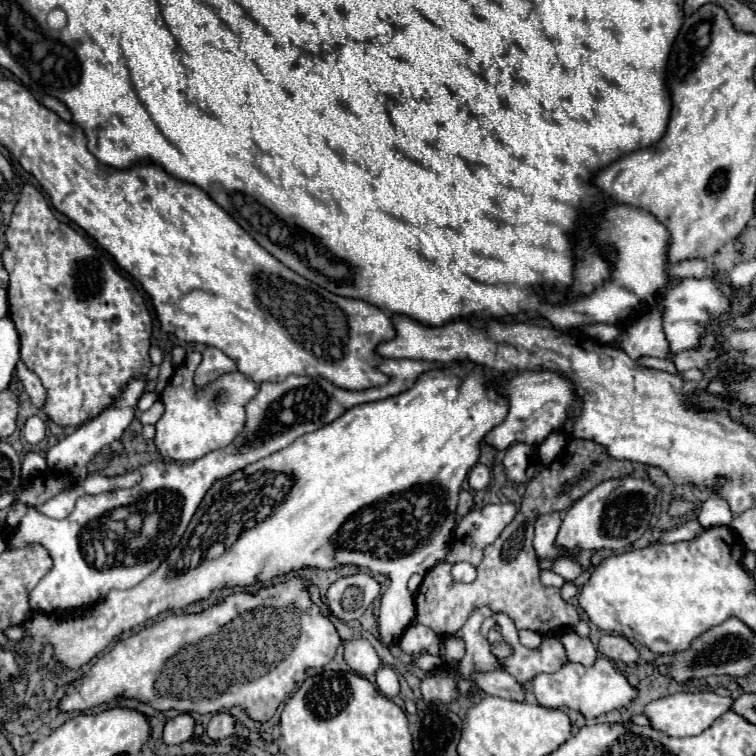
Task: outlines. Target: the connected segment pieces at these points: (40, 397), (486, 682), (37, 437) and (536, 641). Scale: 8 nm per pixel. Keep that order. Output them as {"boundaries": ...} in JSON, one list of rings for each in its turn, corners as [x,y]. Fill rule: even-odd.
{"boundaries":[[[[22,360],[16,364],[16,376],[22,382],[22,386],[24,386],[26,394],[30,396],[30,400],[38,408],[42,408],[42,402],[44,402],[44,386],[40,384],[40,378]]],[[[494,670],[494,672],[480,672],[474,674],[474,680],[480,690],[484,690],[490,696],[500,696],[516,702],[524,702],[524,686],[508,672]]],[[[32,416],[26,420],[22,428],[22,436],[28,444],[38,444],[46,436],[46,426],[38,416]]],[[[520,630],[520,642],[526,646],[526,648],[540,648],[544,636],[540,636],[538,632],[530,632],[530,630]]]]}

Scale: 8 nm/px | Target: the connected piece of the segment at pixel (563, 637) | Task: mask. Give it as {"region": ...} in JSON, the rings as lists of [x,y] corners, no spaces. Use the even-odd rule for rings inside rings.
{"region":[[[574,630],[558,632],[556,638],[562,642],[570,662],[578,662],[578,664],[584,664],[584,666],[592,666],[594,664],[598,652],[596,652],[594,644],[590,642],[590,638],[578,636]]]}

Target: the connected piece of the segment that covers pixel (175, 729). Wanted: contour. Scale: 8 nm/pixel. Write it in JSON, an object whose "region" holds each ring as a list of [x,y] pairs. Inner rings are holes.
{"region":[[[178,714],[176,718],[170,718],[164,726],[164,742],[166,744],[182,744],[194,736],[194,718],[190,714]]]}

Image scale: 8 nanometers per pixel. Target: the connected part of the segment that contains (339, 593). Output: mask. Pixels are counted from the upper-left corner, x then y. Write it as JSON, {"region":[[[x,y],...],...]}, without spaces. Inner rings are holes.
{"region":[[[358,572],[336,580],[326,592],[326,602],[334,616],[350,622],[366,612],[374,602],[374,592],[380,592],[380,582],[370,572]]]}

